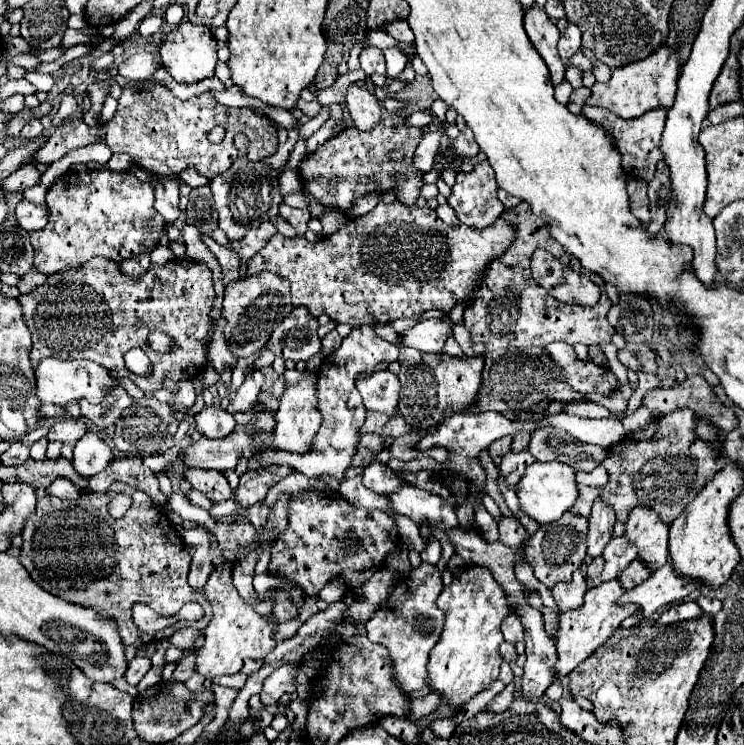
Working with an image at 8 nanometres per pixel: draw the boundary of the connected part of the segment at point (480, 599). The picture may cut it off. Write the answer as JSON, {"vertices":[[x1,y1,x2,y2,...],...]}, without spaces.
{"vertices":[[471,565,453,577,453,583,445,587,437,599,437,607,445,611,447,621,441,639,431,649,427,663,427,687,441,695,441,703,459,711,475,693,489,685,499,675,503,661,499,645,503,643,501,621,511,613,505,591,493,581,487,567]]}

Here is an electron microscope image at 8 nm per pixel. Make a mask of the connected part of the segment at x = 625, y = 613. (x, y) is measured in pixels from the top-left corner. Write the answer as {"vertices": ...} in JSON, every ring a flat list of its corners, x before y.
{"vertices":[[607,581,601,583,595,589,589,589,585,593,581,609,569,611,559,615,559,627,557,627,557,663,555,663,555,673,559,677,569,675,579,663,583,663,599,645,603,645,613,631,621,625,621,621,637,611,635,605,617,605,617,597,621,597,623,589,619,581]]}

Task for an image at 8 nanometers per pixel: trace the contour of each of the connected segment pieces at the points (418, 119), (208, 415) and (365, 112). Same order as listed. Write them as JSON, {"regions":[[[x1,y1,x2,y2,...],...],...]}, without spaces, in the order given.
{"regions":[[[425,109,425,111,417,111,417,113,411,113,407,117,407,127,423,127,423,125,429,125,433,123,433,113,431,109]],[[215,405,201,409,195,415,195,423,197,423,197,431,207,439,223,439,229,433,233,433,233,429,237,427,233,415,229,415,225,409]],[[351,83,347,87,347,109,359,131,369,131,369,129,373,129,373,125,377,125,381,121,379,99,371,91,367,91,355,83]]]}

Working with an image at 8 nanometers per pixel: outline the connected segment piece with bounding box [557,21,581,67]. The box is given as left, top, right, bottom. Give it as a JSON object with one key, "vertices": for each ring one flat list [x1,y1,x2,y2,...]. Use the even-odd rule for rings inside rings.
{"vertices":[[569,21,569,27,561,35,561,39,557,43,557,49,559,49,559,55,561,55,563,63,565,63,565,67,569,67,569,57,575,51,581,49,581,31,579,31,579,27,573,21]]}

